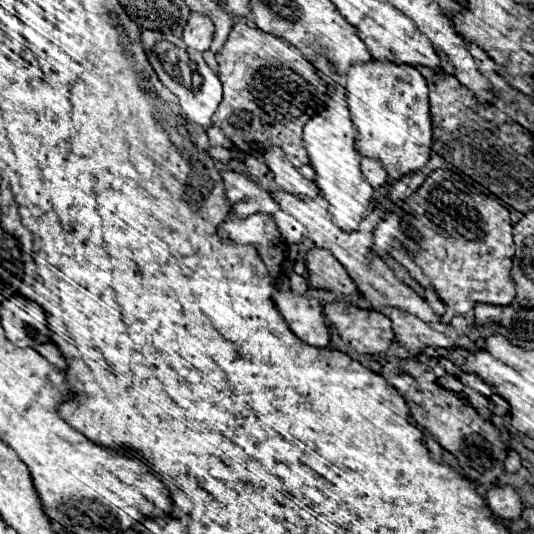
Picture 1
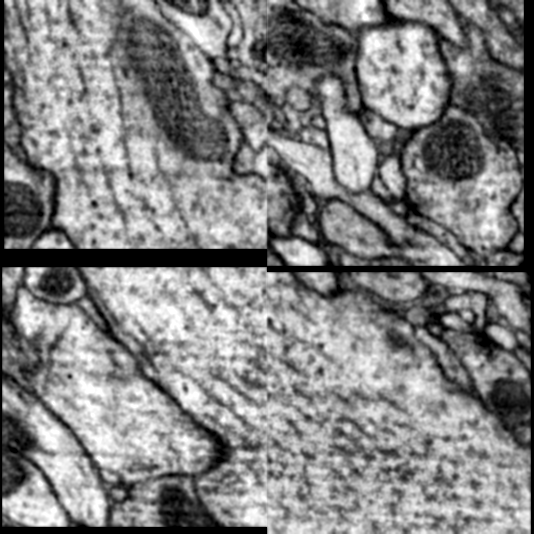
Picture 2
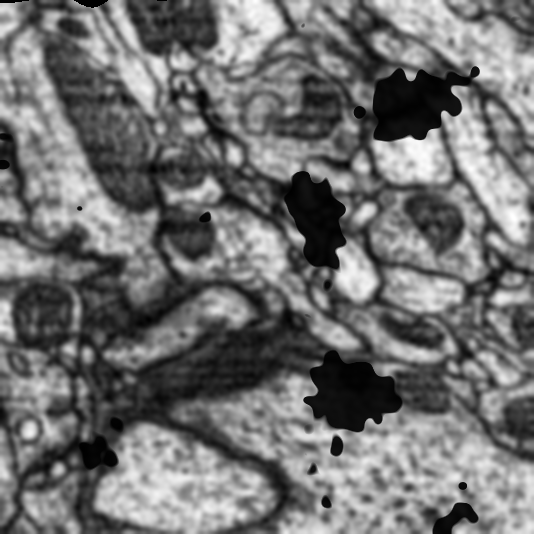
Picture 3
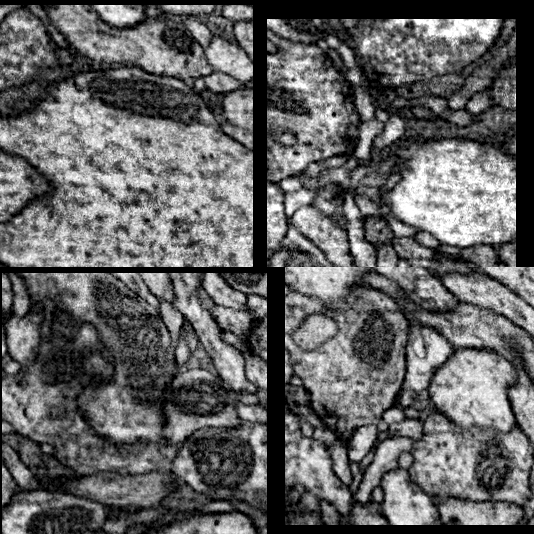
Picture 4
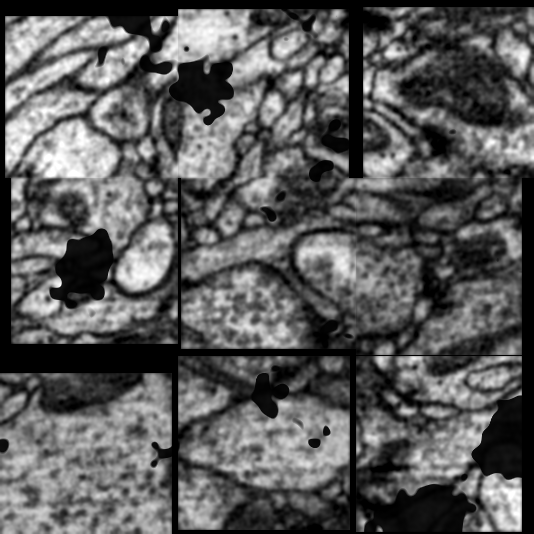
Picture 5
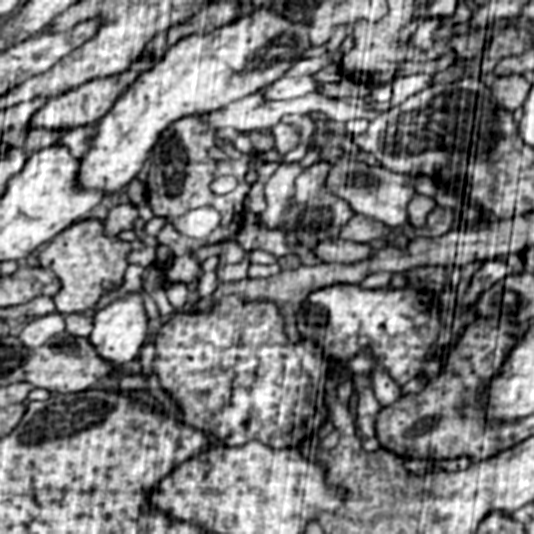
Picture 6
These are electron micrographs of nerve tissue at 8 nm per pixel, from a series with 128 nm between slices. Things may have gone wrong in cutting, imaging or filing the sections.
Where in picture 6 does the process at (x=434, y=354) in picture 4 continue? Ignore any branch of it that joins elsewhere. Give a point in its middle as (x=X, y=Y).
(x=77, y=140)

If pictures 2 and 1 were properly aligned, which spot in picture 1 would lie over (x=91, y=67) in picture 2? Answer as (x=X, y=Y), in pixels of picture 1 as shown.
(x=74, y=126)

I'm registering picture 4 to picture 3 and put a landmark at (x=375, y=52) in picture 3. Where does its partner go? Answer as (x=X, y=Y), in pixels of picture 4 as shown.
(x=430, y=272)

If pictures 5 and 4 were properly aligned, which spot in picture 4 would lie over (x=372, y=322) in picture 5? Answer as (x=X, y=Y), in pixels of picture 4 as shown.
(x=397, y=75)

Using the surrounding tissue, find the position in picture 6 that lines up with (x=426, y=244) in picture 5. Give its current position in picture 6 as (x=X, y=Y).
(x=432, y=299)

